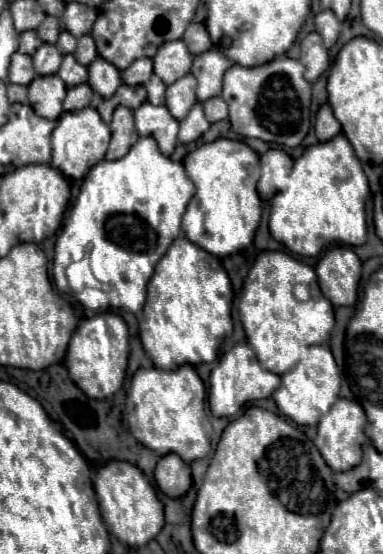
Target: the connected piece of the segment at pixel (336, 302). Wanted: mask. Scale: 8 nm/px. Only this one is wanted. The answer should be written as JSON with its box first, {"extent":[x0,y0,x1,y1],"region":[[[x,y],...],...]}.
{"extent":[315,247,361,307],"region":[[[335,247],[321,257],[315,269],[319,287],[334,307],[355,305],[361,268],[359,257],[349,247]]]}

